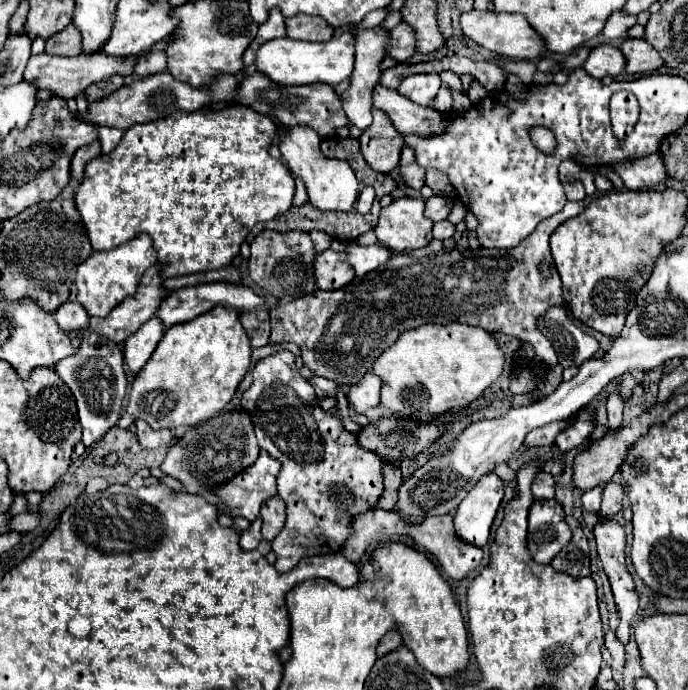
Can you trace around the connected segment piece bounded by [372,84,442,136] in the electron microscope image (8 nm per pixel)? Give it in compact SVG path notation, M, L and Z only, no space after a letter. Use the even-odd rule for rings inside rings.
M378 84L372 92L372 106L382 110L390 118L394 128L404 136L428 136L442 132L440 114L436 110L418 106L402 94L398 94L398 90L390 90L382 84Z

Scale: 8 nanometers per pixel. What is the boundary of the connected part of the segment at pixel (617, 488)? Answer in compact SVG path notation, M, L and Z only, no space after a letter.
M606 484L604 486L604 494L602 494L602 508L600 514L604 518L610 518L614 514L618 514L622 510L622 494L624 494L624 486L622 484Z

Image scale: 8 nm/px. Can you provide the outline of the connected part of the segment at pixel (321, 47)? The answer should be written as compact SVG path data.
M346 30L340 36L320 44L292 40L284 36L284 38L264 42L256 52L254 66L258 72L262 72L274 84L280 86L304 86L314 82L328 82L332 86L338 86L342 80L346 80L352 74L354 52L356 52L356 32L352 30Z

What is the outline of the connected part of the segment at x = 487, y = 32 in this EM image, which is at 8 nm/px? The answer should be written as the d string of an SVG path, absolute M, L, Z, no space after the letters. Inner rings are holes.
M466 12L460 16L460 28L464 36L476 42L480 48L498 52L514 60L534 60L544 52L542 38L532 30L532 26L520 14L494 14L494 12Z

